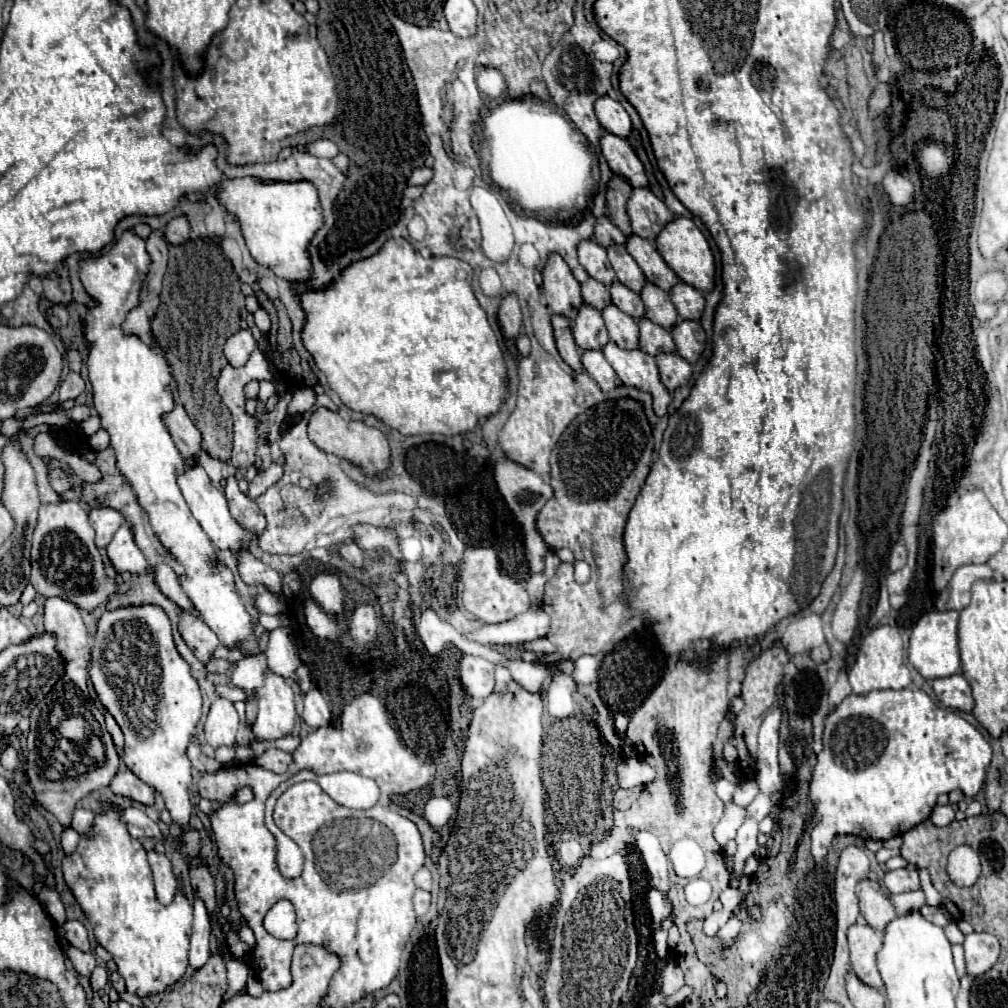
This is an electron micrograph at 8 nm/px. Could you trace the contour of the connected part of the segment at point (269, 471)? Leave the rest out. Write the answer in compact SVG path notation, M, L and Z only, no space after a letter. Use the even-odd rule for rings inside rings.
M278 462L266 464L264 468L260 468L260 470L256 472L254 480L250 482L248 496L250 496L250 498L258 498L260 494L264 494L264 492L266 492L266 488L268 488L268 486L276 484L276 482L282 478L282 474L284 474L282 464L278 464Z

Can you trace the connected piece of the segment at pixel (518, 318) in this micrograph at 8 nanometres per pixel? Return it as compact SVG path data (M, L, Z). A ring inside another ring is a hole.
M510 294L502 300L498 320L500 320L500 326L506 334L506 338L516 342L516 338L522 330L522 312L520 312L520 306L518 306L518 300L516 300L514 294Z

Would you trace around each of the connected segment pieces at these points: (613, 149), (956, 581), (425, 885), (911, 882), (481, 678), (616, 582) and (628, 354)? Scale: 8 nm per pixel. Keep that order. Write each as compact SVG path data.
M604 132L600 136L600 148L602 148L602 154L608 160L614 174L628 180L628 184L632 188L648 186L642 162L638 160L638 156L634 154L634 150L630 148L630 144L624 138Z
M964 564L960 566L948 586L938 594L936 608L938 610L962 610L970 600L970 586L978 578L992 578L994 572L988 564Z
M428 868L418 870L418 874L414 876L414 882L416 882L418 888L422 888L422 890L430 890L430 888L432 888L432 874L430 874L430 870L428 870Z
M898 868L898 870L886 870L884 874L884 886L892 894L900 892L910 892L910 890L920 890L920 878L918 870L908 870L908 868Z
M464 656L460 662L460 680L472 700L482 700L492 694L494 664L478 656Z
M618 398L618 400L604 400L596 406L588 408L586 412L578 414L570 426L562 432L556 448L552 450L550 458L550 486L554 488L554 498L550 498L544 508L538 514L538 530L544 538L544 542L558 550L558 548L570 548L574 552L576 560L592 562L592 578L586 584L574 582L574 564L562 562L556 570L556 574L546 582L544 590L544 608L552 618L550 634L546 636L552 640L558 650L554 654L544 656L538 660L540 664L556 666L562 660L576 660L582 654L598 654L606 650L614 638L616 632L624 626L624 622L630 618L628 608L628 596L624 592L622 584L622 572L626 564L626 550L624 550L624 526L628 512L650 472L650 462L654 456L654 442L652 442L652 426L648 424L648 418L644 414L644 406L632 398Z
M608 342L602 348L602 354L624 384L636 386L654 396L654 410L658 416L666 414L666 408L670 404L670 394L660 382L654 356L648 356L638 348L634 350L620 348L616 342Z

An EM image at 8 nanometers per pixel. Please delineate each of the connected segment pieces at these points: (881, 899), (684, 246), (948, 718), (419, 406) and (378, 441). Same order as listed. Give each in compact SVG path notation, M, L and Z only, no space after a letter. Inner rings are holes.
M860 880L856 886L856 896L860 900L862 918L876 930L884 930L886 924L898 916L888 902L886 890L876 880Z
M676 216L676 220L672 220L672 224L668 224L668 228L664 228L664 232L660 232L660 236L656 236L656 250L660 252L660 256L666 260L666 264L676 272L676 276L694 286L700 292L710 292L714 286L714 256L710 252L708 240L704 238L704 234L696 228L696 224L690 218L684 216Z
M874 690L866 696L856 696L850 694L846 696L824 720L824 750L818 754L818 764L812 772L812 780L810 780L810 790L808 790L808 800L814 804L814 810L820 814L820 822L818 826L810 832L812 834L812 854L816 860L826 858L828 848L832 844L832 838L838 834L854 834L854 836L862 836L862 838L870 838L870 840L888 840L892 836L900 836L904 832L908 832L908 828L914 828L916 824L924 822L930 818L932 808L936 806L936 796L938 794L946 794L952 792L956 788L960 788L966 796L974 796L986 778L986 770L990 766L990 758L992 758L992 748L988 744L988 740L982 736L982 732L978 732L970 722L966 722L962 716L958 716L956 712L952 712L950 708L946 710L946 706L940 706L936 702L932 702L932 698L922 692L922 690Z
M392 238L386 240L384 248L376 252L376 256L370 256L368 260L358 260L352 262L350 266L342 268L338 278L332 280L324 288L316 290L304 290L300 292L300 306L306 314L306 322L302 328L302 344L304 348L312 354L316 366L326 374L328 386L340 396L340 400L358 412L364 414L374 414L380 418L384 424L390 428L402 432L402 434L444 434L444 436L454 436L472 430L480 420L492 416L498 408L500 402L506 398L506 366L502 358L502 350L498 348L498 340L494 336L494 330L488 324L486 312L480 308L474 292L472 292L472 266L466 264L464 260L442 256L442 258L422 258L408 240L404 238Z
M316 408L308 422L308 436L310 440L324 450L326 454L334 454L338 458L348 458L350 462L366 468L368 474L378 474L388 468L390 464L390 448L386 436L372 426L366 426L360 420L344 420L338 412L328 408Z

